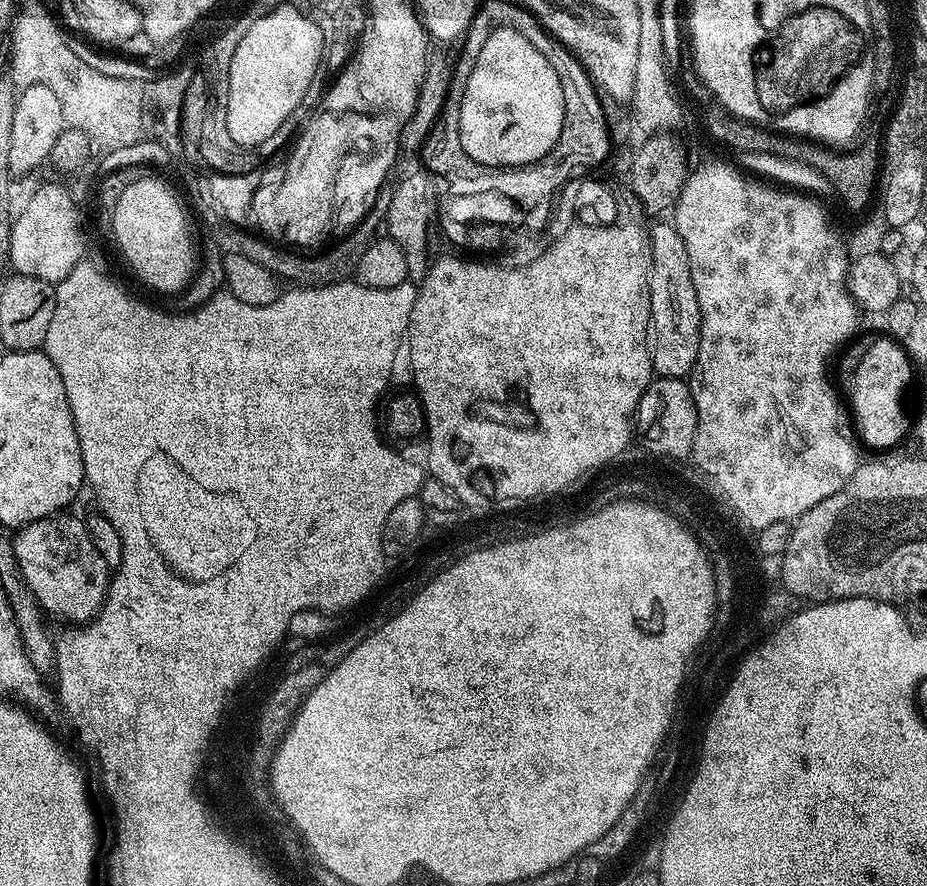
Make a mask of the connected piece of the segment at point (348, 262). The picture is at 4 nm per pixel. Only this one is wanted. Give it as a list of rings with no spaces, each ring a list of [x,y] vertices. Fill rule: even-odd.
[[[372,209],[364,217],[364,221],[367,223],[366,228],[363,228],[360,223],[357,224],[347,236],[343,237],[335,246],[332,246],[337,246],[337,248],[329,247],[327,249],[329,252],[325,256],[312,256],[309,260],[304,257],[307,255],[297,254],[292,250],[276,252],[277,245],[264,238],[259,238],[260,240],[244,240],[241,244],[238,244],[238,251],[246,258],[258,262],[258,266],[275,273],[281,281],[289,280],[287,283],[297,288],[321,288],[331,284],[342,284],[353,279],[358,262],[362,258],[359,252],[364,249],[364,244],[368,244],[369,237],[372,237],[372,230],[376,226],[377,218],[378,212]],[[295,254],[300,256],[295,256]]]

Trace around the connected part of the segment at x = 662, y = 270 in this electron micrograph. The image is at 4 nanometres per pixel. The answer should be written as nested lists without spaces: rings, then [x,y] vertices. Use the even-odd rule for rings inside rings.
[[[672,222],[654,225],[650,228],[648,240],[652,255],[649,274],[652,370],[657,377],[684,378],[695,369],[700,349],[700,307],[698,294],[694,290],[694,278],[690,274],[686,246],[682,242],[682,234],[678,234]]]

